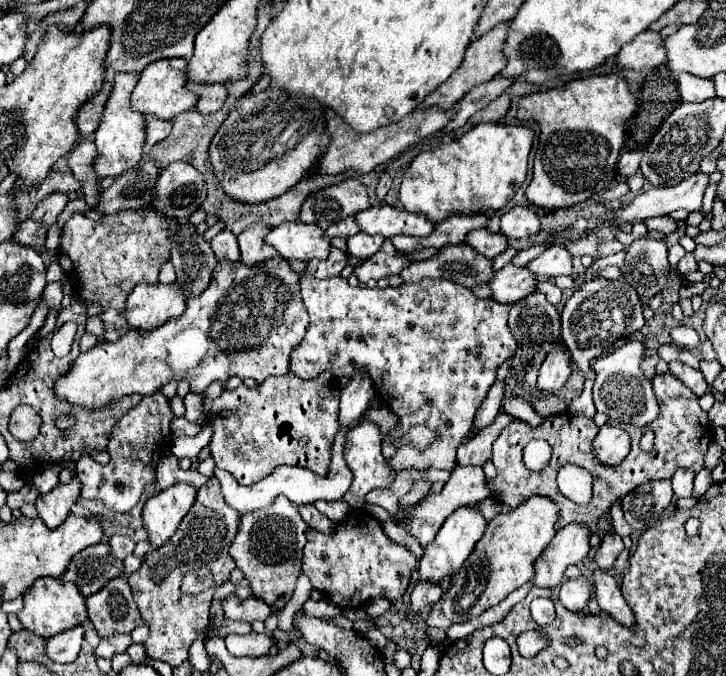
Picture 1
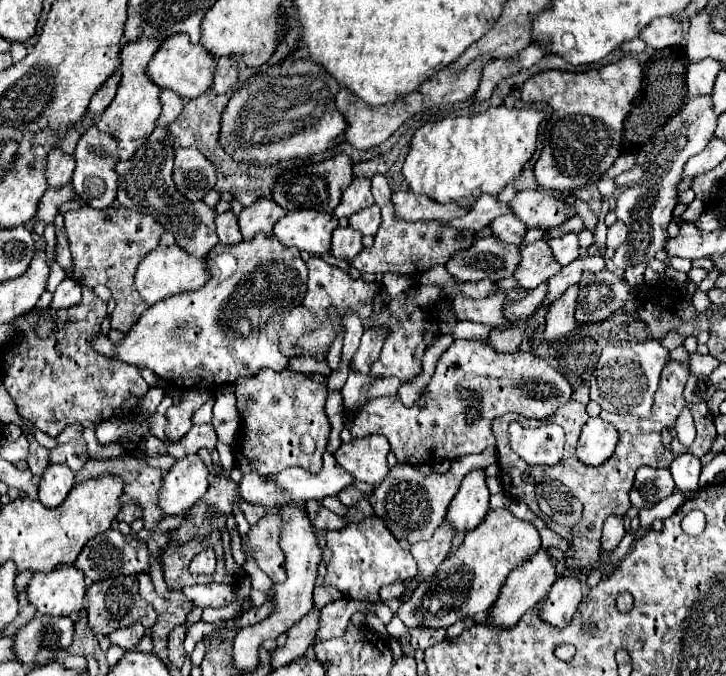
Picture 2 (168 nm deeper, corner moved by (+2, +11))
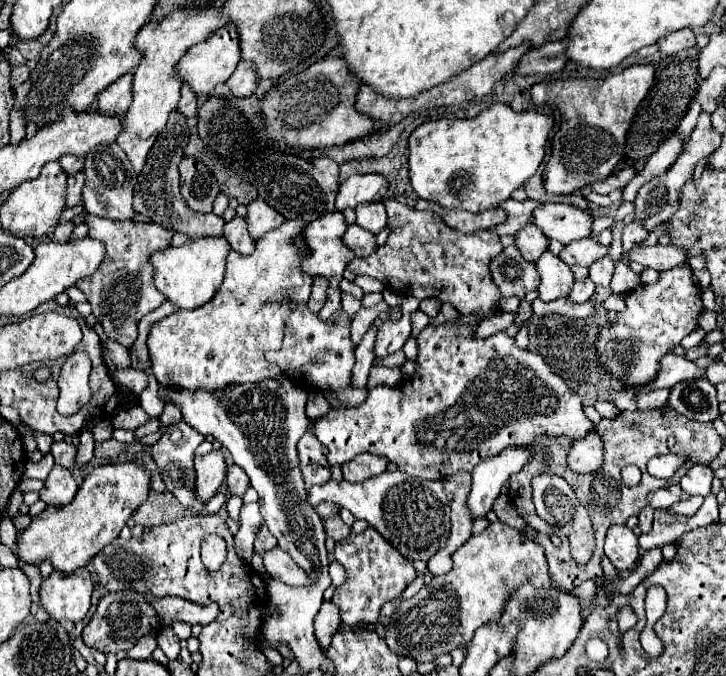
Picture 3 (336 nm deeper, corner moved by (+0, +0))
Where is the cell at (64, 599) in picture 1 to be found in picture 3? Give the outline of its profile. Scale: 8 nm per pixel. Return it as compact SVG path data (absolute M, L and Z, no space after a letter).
M85 567L73 571L71 575L63 575L61 571L53 571L41 585L41 603L43 609L51 613L57 621L81 621L91 607L93 581Z

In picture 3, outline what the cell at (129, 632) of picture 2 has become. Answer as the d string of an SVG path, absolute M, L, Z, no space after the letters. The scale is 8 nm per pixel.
M145 635L143 639L139 639L139 641L135 643L133 649L127 651L127 657L131 657L131 659L149 659L155 649L157 649L157 639L155 639L155 635Z

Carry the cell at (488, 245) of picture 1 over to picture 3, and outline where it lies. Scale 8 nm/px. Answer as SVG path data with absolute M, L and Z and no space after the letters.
M527 225L523 231L519 231L515 235L515 245L519 247L521 255L527 261L535 261L535 259L539 259L547 251L549 239L543 235L543 231L539 231L539 227Z

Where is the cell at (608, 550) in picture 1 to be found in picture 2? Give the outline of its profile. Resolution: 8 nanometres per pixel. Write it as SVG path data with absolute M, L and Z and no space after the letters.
M609 516L609 518L605 520L605 524L603 524L601 550L603 550L603 552L611 552L611 550L615 550L623 536L625 536L623 518L619 518L619 516Z

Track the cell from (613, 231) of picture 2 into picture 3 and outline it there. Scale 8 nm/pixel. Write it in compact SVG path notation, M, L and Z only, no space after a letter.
M633 221L629 225L625 225L622 231L622 247L624 252L629 251L635 245L644 241L649 235L647 229L641 227L639 221Z

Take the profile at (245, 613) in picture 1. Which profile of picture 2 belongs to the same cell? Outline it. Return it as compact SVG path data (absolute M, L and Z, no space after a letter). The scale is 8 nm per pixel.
M205 584L205 586L189 586L183 588L183 594L187 596L187 600L191 600L195 606L199 608L221 608L221 606L229 606L237 600L235 594L235 586L231 584Z

